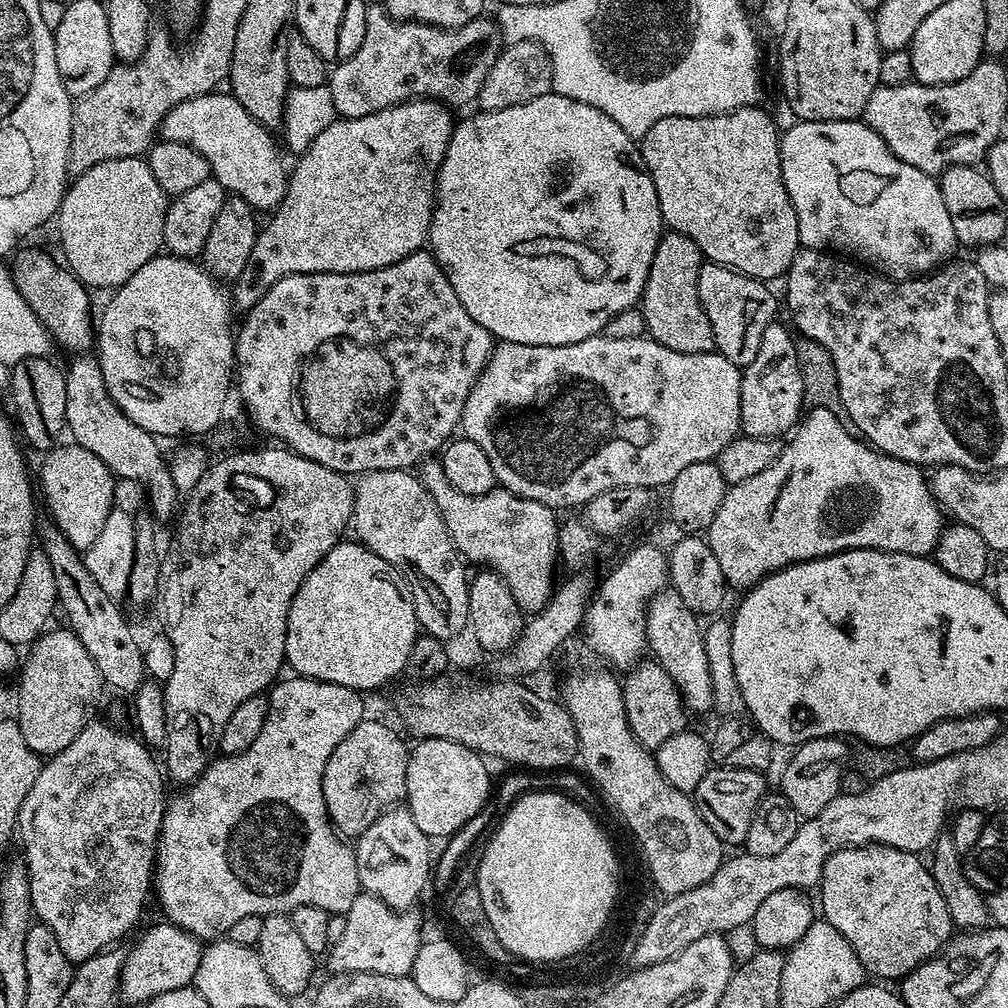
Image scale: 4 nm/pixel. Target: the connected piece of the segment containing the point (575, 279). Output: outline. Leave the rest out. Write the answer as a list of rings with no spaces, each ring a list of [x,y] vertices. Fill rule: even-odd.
[[[555,94],[539,96],[506,110],[477,111],[475,115],[466,117],[461,124],[459,121],[452,129],[450,146],[444,155],[440,173],[436,175],[436,206],[432,209],[432,225],[428,231],[430,251],[446,274],[450,286],[454,286],[458,302],[466,306],[466,314],[470,314],[478,326],[505,344],[566,346],[601,335],[615,316],[639,305],[650,274],[650,262],[654,262],[654,250],[658,250],[665,227],[658,206],[658,190],[654,190],[654,182],[644,165],[644,155],[637,141],[631,140],[626,130],[622,130],[614,118],[602,114],[602,110],[594,110],[594,106],[586,102],[574,102],[574,98]]]

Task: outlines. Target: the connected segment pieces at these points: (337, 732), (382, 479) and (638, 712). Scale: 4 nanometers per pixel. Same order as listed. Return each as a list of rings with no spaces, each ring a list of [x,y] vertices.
[[[295,674],[289,677],[289,680],[281,679],[273,684],[267,693],[266,726],[262,726],[262,734],[258,734],[254,746],[250,746],[250,750],[242,750],[242,754],[237,756],[213,759],[207,770],[181,791],[184,792],[181,796],[176,796],[173,800],[171,797],[167,801],[164,810],[160,839],[156,842],[154,896],[155,899],[156,896],[160,899],[160,908],[164,911],[163,919],[167,923],[175,924],[204,942],[223,937],[230,930],[230,926],[234,926],[234,922],[241,918],[290,914],[298,906],[318,906],[329,914],[347,914],[350,906],[354,906],[354,898],[362,891],[358,882],[358,866],[353,845],[333,828],[332,821],[328,819],[326,802],[322,794],[322,774],[326,770],[326,762],[330,762],[330,754],[334,754],[334,746],[338,746],[338,742],[342,742],[342,738],[346,738],[346,734],[350,734],[350,730],[354,730],[354,726],[358,726],[361,720],[365,719],[365,697],[352,688],[338,686],[334,682],[311,680]]]
[[[402,468],[398,470],[378,470],[377,472],[363,473],[354,484],[354,506],[352,507],[350,528],[353,533],[356,531],[355,539],[359,541],[359,543],[363,544],[365,548],[370,549],[374,554],[378,554],[378,558],[386,561],[403,579],[404,576],[408,579],[409,585],[407,584],[407,587],[410,589],[412,604],[416,608],[417,625],[419,625],[427,635],[446,641],[453,639],[455,635],[468,628],[468,585],[470,583],[470,576],[469,573],[464,573],[464,567],[466,567],[465,561],[462,559],[460,553],[457,552],[454,542],[446,530],[446,522],[442,522],[442,514],[438,514],[438,506],[434,506],[434,498],[430,498],[430,494],[422,486],[419,475]]]
[[[644,658],[623,677],[624,705],[626,718],[634,738],[643,748],[654,750],[666,742],[666,738],[674,738],[674,734],[685,731],[684,724],[690,719],[684,706],[684,699],[670,674],[655,659]]]

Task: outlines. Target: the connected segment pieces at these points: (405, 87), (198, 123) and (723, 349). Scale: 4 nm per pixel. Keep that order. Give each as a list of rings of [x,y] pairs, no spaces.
[[[383,3],[368,4],[366,10],[366,34],[362,46],[350,54],[350,58],[339,61],[331,69],[326,86],[334,98],[337,117],[349,120],[386,110],[407,100],[431,98],[449,106],[472,104],[490,74],[490,66],[500,57],[502,37],[499,28],[491,19],[481,18],[466,22],[460,28],[438,28],[434,24],[422,24],[415,20],[396,20],[388,14]]]
[[[224,90],[207,92],[194,98],[186,98],[186,102],[178,102],[166,114],[164,121],[160,123],[158,133],[160,140],[178,142],[182,146],[190,146],[206,158],[206,162],[212,168],[211,179],[217,180],[223,186],[225,193],[240,196],[253,210],[259,210],[264,214],[271,213],[282,202],[282,198],[288,189],[289,173],[284,172],[284,160],[276,149],[276,140],[271,131],[258,123],[253,116],[231,94]]]
[[[704,262],[700,265],[698,298],[702,302],[702,310],[706,310],[706,318],[710,318],[710,330],[714,330],[715,351],[726,358],[726,362],[734,362],[734,366],[741,370],[754,362],[754,357],[758,355],[758,346],[762,342],[762,334],[766,334],[766,326],[777,319],[776,296],[768,288],[771,287],[765,281],[737,272],[735,268],[727,268],[725,264]]]

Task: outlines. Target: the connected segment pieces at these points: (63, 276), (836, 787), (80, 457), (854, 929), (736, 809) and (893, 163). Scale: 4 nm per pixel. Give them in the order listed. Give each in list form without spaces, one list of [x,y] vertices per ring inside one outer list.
[[[21,247],[15,253],[16,261],[11,261],[10,271],[22,298],[34,310],[34,314],[42,322],[49,336],[57,345],[60,344],[68,352],[88,352],[94,348],[94,312],[92,316],[92,304],[88,301],[89,289],[79,280],[75,273],[69,271],[63,263],[55,264],[40,248]]]
[[[818,736],[814,740],[804,741],[793,752],[796,753],[789,758],[780,776],[779,791],[790,802],[790,806],[794,806],[800,817],[822,814],[832,799],[841,795],[840,783],[844,780],[844,767],[847,769],[850,764],[849,745],[835,736]]]
[[[68,442],[68,445],[57,446],[43,457],[44,465],[40,468],[40,484],[38,480],[38,488],[44,491],[44,500],[48,503],[48,512],[51,523],[60,529],[60,533],[70,542],[70,546],[87,550],[94,542],[94,538],[98,538],[98,534],[102,534],[102,526],[106,526],[106,518],[110,518],[110,514],[114,510],[112,504],[116,500],[116,484],[117,477],[106,466],[106,462],[102,462],[102,458],[98,458],[98,454],[90,454],[90,450],[86,450],[80,444]]]
[[[885,844],[863,848],[840,848],[822,866],[818,885],[818,908],[858,954],[865,973],[880,982],[899,982],[924,961],[932,959],[952,939],[954,925],[947,904],[929,868],[922,866],[917,853],[903,852]]]
[[[712,766],[709,767],[706,778],[698,782],[694,793],[696,809],[698,814],[702,814],[706,826],[718,834],[721,844],[743,845],[746,833],[750,830],[750,818],[754,818],[754,810],[758,810],[766,795],[764,778],[764,772]]]
[[[859,119],[801,120],[793,125],[783,129],[780,138],[780,165],[786,194],[790,194],[794,214],[798,214],[798,234],[803,247],[843,254],[869,269],[879,269],[893,280],[910,280],[931,273],[957,250],[953,223],[933,173],[902,162],[882,137]]]

